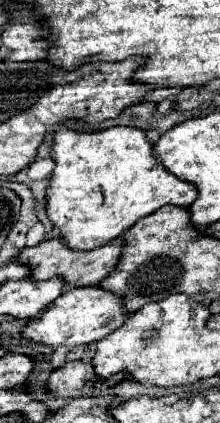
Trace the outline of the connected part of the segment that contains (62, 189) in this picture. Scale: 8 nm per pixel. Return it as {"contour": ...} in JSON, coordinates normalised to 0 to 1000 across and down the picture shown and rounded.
{"contour":[[[518,298],[455,312],[355,312],[327,303],[264,303],[245,317],[245,383],[255,397],[218,440],[218,515],[264,534],[273,558],[309,567],[318,586],[418,591],[455,577],[491,577],[545,563],[636,515],[709,501],[755,482],[864,487],[900,468],[882,435],[809,426],[764,407],[700,359],[700,340],[673,331],[664,307]]]}

